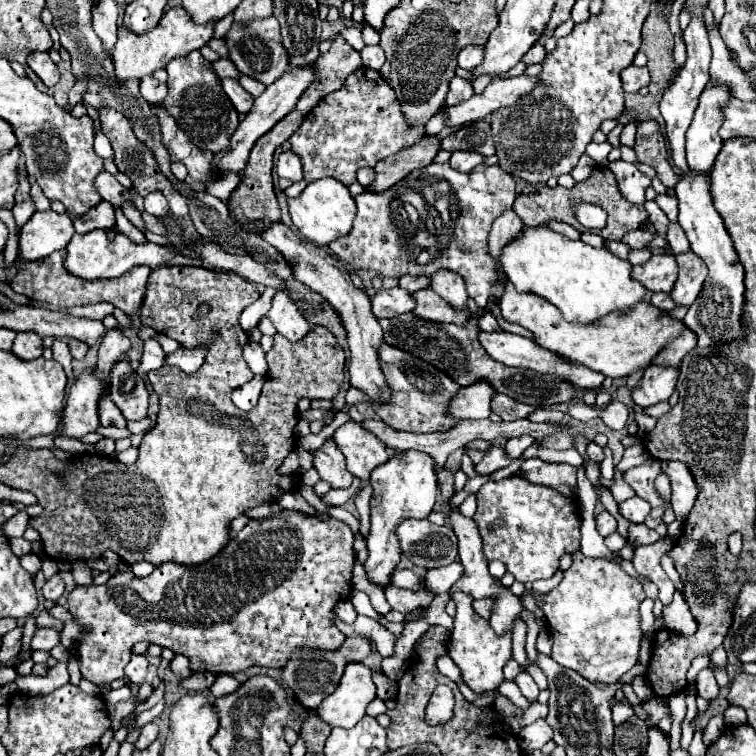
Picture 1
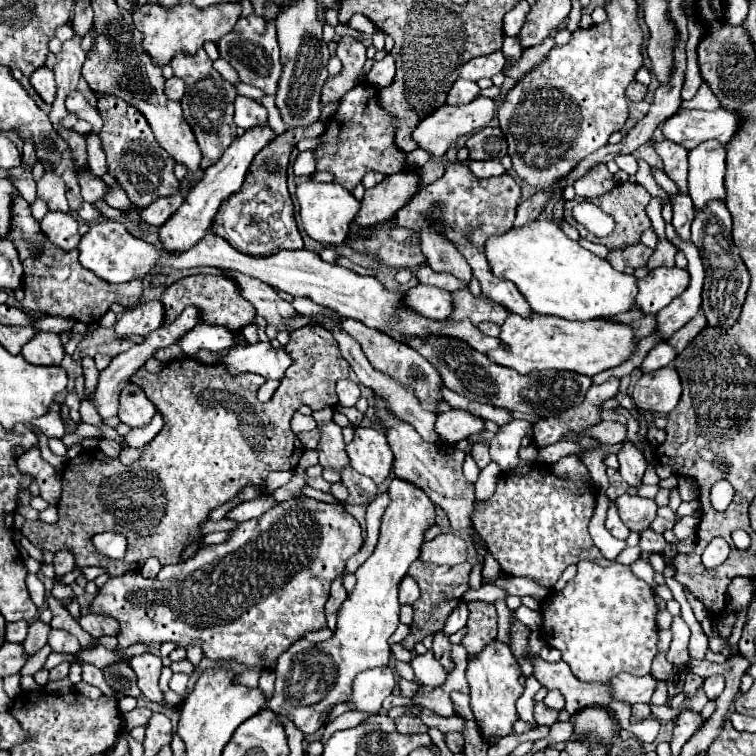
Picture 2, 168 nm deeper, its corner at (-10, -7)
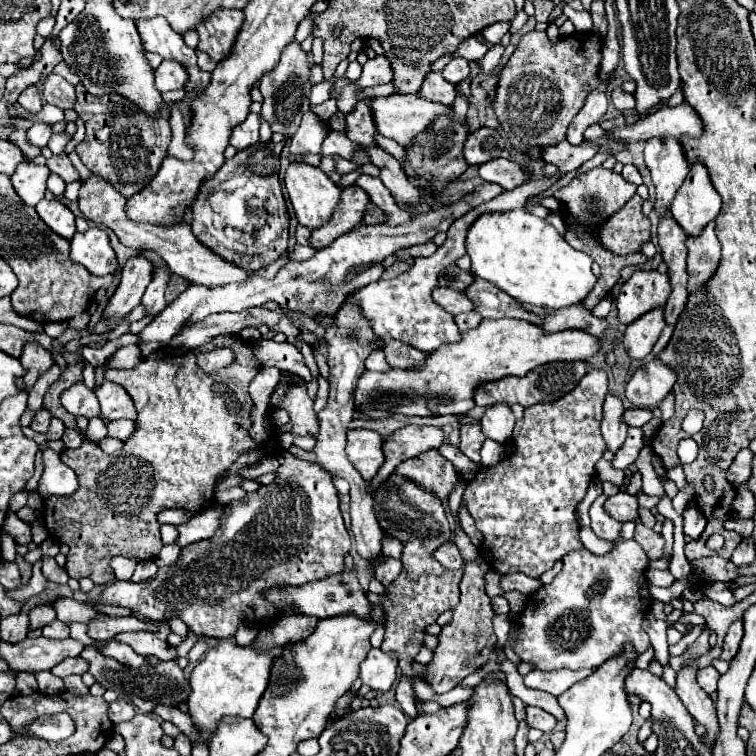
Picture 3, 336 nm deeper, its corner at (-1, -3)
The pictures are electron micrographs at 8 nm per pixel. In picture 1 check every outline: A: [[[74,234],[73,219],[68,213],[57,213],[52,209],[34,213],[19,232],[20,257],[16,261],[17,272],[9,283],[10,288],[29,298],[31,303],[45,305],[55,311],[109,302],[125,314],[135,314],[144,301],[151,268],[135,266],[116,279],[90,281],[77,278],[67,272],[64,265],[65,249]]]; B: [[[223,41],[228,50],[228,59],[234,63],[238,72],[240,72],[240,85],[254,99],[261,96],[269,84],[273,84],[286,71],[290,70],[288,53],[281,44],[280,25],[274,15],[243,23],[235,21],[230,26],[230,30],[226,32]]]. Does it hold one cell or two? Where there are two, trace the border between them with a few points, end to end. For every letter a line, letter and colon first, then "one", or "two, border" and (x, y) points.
A: two, border (64, 249), (57, 249), (39, 259), (28, 260), (19, 258)
B: two, border (240, 75), (244, 74), (257, 79), (266, 87)

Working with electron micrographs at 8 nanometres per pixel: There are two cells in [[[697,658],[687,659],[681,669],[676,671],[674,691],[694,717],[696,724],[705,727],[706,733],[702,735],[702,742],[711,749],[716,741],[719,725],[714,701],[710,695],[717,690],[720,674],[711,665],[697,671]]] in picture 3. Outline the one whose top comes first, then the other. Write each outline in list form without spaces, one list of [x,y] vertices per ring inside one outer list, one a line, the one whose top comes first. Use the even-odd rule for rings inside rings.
[[[697,658],[687,659],[681,665],[681,669],[676,671],[674,691],[694,717],[696,724],[705,727],[706,733],[702,735],[702,742],[711,749],[716,741],[719,725],[714,701],[701,689],[696,680]]]
[[[711,665],[699,669],[696,675],[698,685],[709,695],[716,692],[719,679],[720,674]]]

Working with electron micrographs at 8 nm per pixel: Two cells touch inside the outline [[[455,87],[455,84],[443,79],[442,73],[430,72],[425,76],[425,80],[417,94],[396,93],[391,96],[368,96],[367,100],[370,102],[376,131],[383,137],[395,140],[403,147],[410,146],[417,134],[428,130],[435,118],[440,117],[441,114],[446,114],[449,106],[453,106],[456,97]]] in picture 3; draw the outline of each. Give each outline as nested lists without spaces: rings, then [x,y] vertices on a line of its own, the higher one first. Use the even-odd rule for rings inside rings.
[[[430,72],[425,76],[425,80],[416,95],[420,95],[423,99],[428,99],[428,101],[453,106],[456,97],[455,87],[455,84],[443,79],[442,73]]]
[[[394,94],[391,96],[368,96],[370,109],[372,111],[373,124],[376,124],[376,131],[383,137],[395,140],[399,145],[410,146],[412,140],[421,131],[426,131],[432,126],[433,120],[441,114],[448,112],[449,106],[428,99],[421,98],[416,94]]]

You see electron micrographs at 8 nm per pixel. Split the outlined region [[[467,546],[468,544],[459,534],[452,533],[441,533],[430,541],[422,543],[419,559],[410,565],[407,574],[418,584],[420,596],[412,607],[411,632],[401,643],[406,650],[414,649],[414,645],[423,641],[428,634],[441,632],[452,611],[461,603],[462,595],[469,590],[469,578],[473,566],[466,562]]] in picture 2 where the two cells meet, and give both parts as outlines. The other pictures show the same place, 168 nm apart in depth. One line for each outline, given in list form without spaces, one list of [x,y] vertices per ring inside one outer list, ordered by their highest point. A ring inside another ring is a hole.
[[[441,533],[422,543],[419,559],[423,563],[456,566],[467,561],[467,546],[459,534]]]
[[[416,559],[410,568],[408,574],[420,589],[418,601],[414,603],[413,622],[408,637],[402,641],[402,646],[406,650],[414,649],[414,645],[424,640],[428,634],[438,634],[442,631],[446,620],[452,614],[452,611],[461,603],[464,595],[469,590],[469,578],[473,566],[469,562],[462,562],[456,566],[439,566],[429,563],[423,563]]]

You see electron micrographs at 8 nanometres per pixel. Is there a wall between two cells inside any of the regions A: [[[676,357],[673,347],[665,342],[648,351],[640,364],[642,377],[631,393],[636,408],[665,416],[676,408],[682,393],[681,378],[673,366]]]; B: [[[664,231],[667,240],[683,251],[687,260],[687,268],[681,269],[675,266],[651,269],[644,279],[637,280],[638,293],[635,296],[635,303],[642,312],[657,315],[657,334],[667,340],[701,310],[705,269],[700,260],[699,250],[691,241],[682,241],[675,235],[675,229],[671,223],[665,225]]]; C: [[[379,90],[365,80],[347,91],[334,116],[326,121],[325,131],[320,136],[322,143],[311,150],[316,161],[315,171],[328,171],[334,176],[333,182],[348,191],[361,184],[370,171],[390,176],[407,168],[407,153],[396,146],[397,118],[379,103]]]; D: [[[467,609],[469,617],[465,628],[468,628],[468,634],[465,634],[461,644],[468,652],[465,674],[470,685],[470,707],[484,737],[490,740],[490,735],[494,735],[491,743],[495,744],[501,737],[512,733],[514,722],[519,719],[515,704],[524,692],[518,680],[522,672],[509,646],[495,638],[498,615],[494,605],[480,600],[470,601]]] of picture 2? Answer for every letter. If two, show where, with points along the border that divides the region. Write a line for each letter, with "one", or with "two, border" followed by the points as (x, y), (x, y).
A: two, border (672, 366), (666, 365), (642, 374)
B: two, border (687, 268), (689, 281), (685, 289), (655, 313)
C: one
D: two, border (495, 638), (479, 651), (468, 656)

